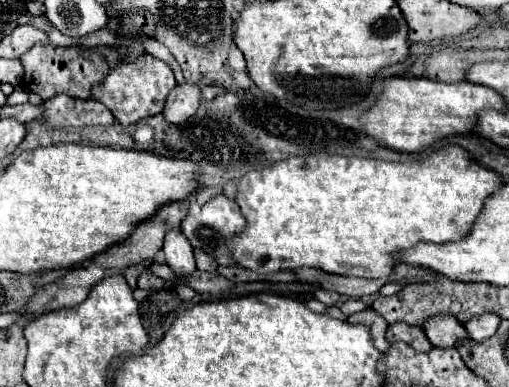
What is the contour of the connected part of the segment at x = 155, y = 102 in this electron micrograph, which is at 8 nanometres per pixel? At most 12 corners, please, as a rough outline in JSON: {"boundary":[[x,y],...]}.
{"boundary":[[151,54],[91,90],[123,126],[163,112],[175,86]]}

